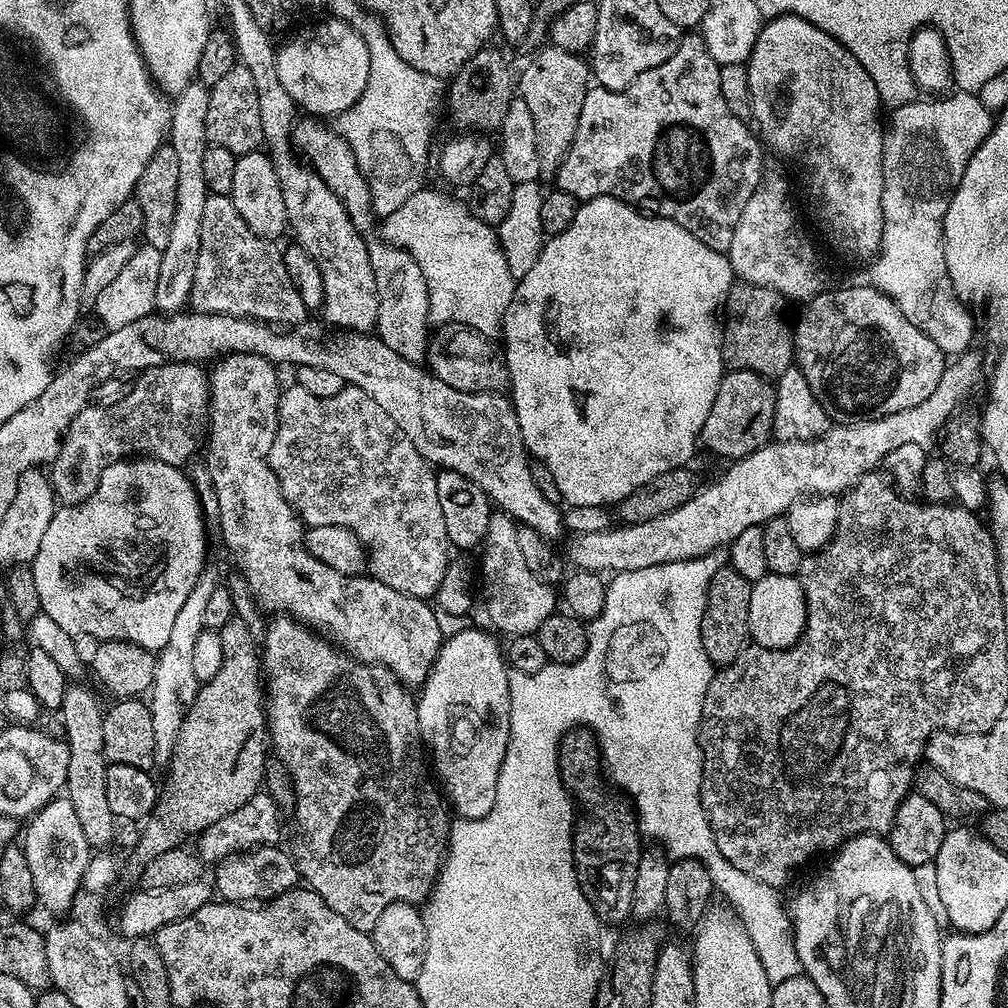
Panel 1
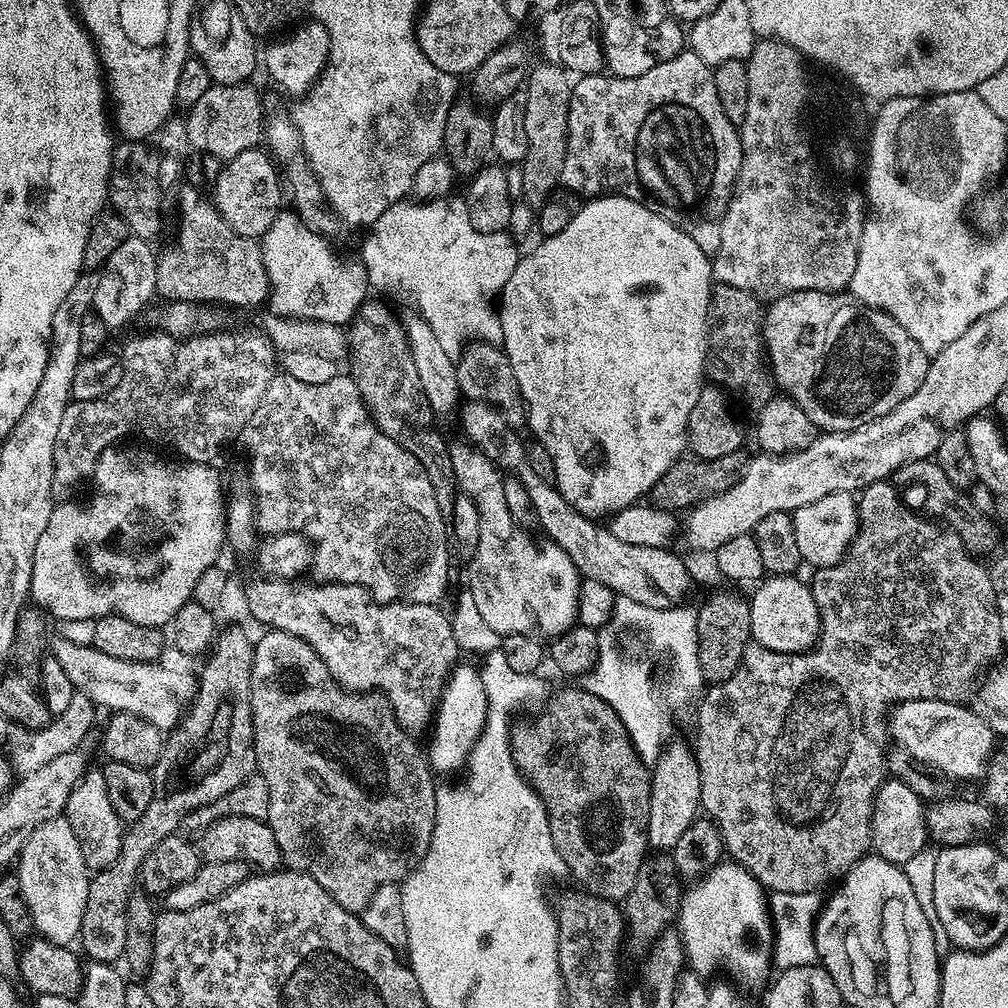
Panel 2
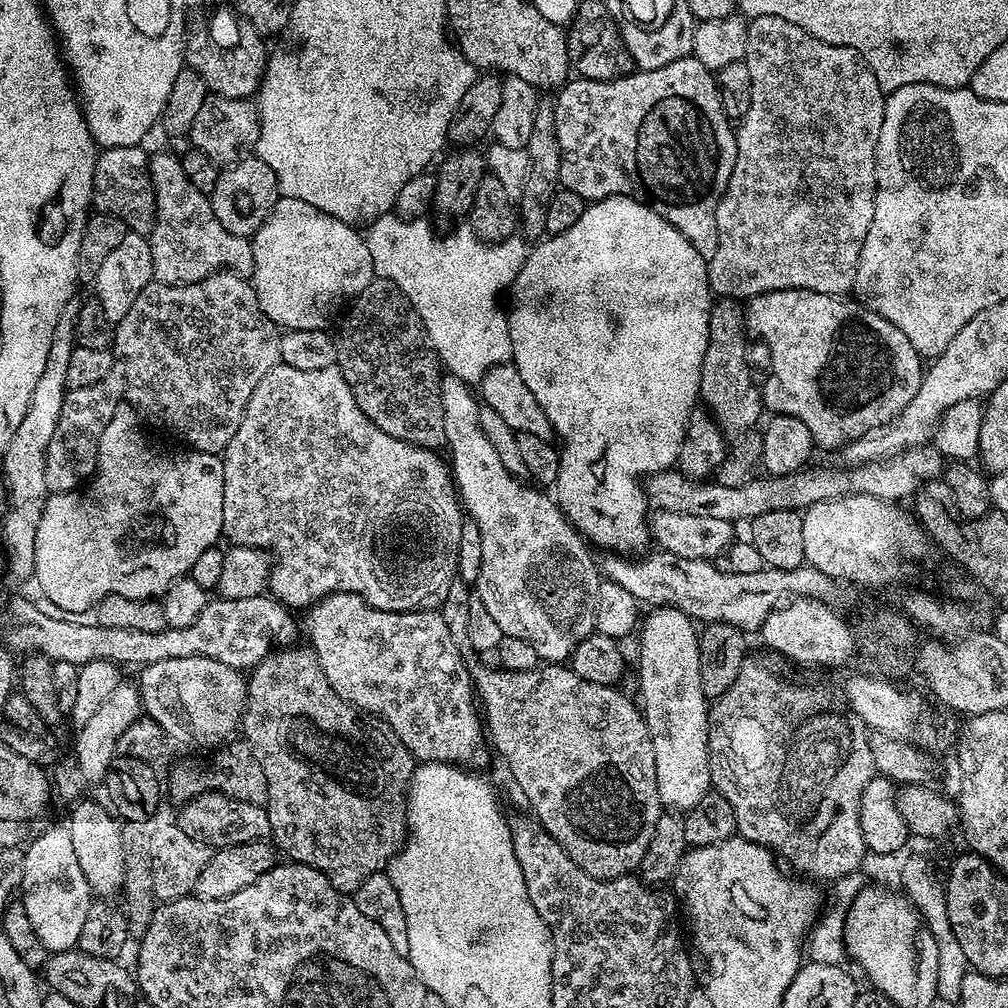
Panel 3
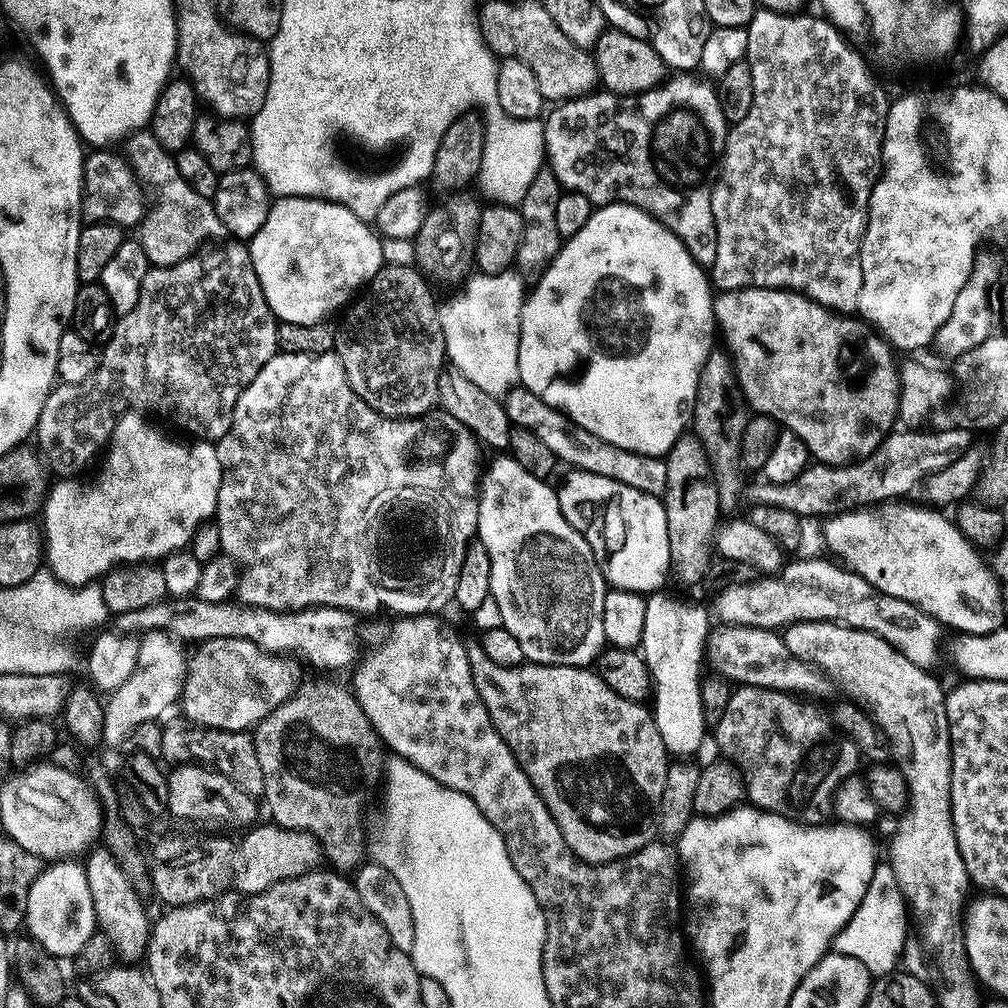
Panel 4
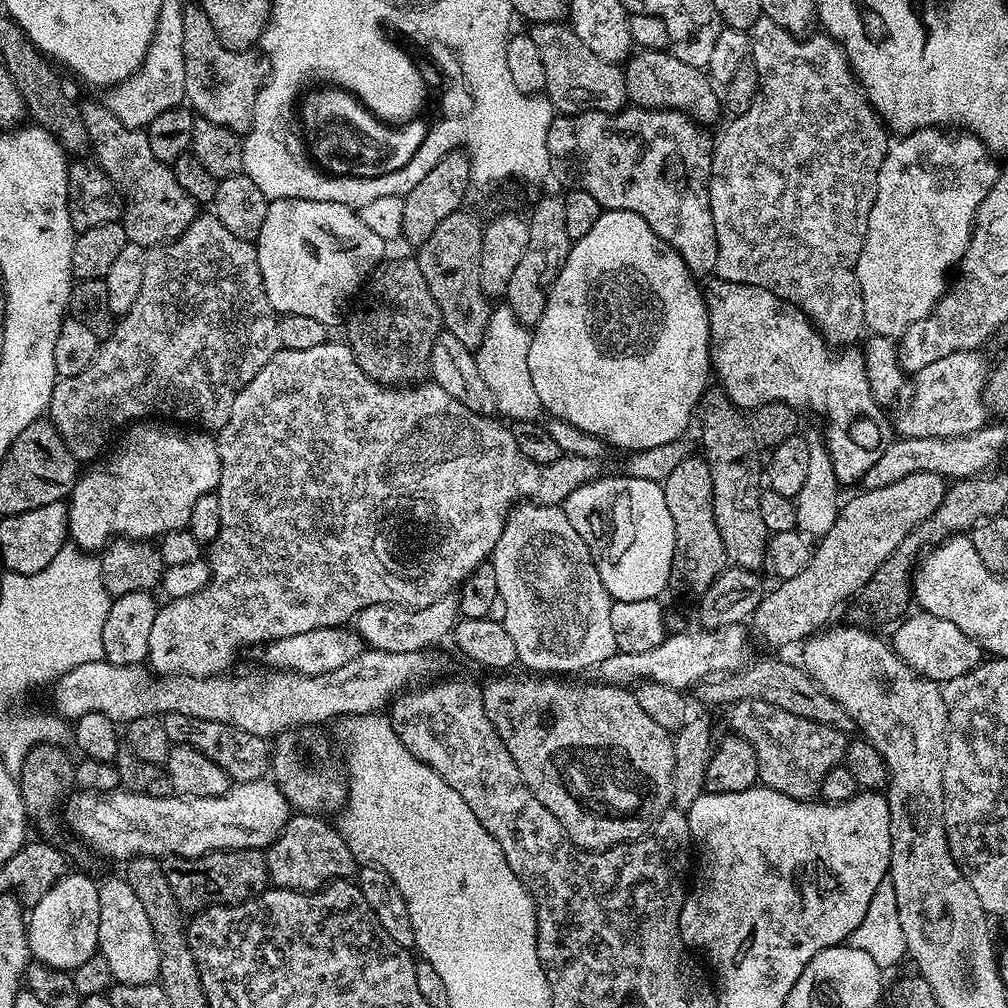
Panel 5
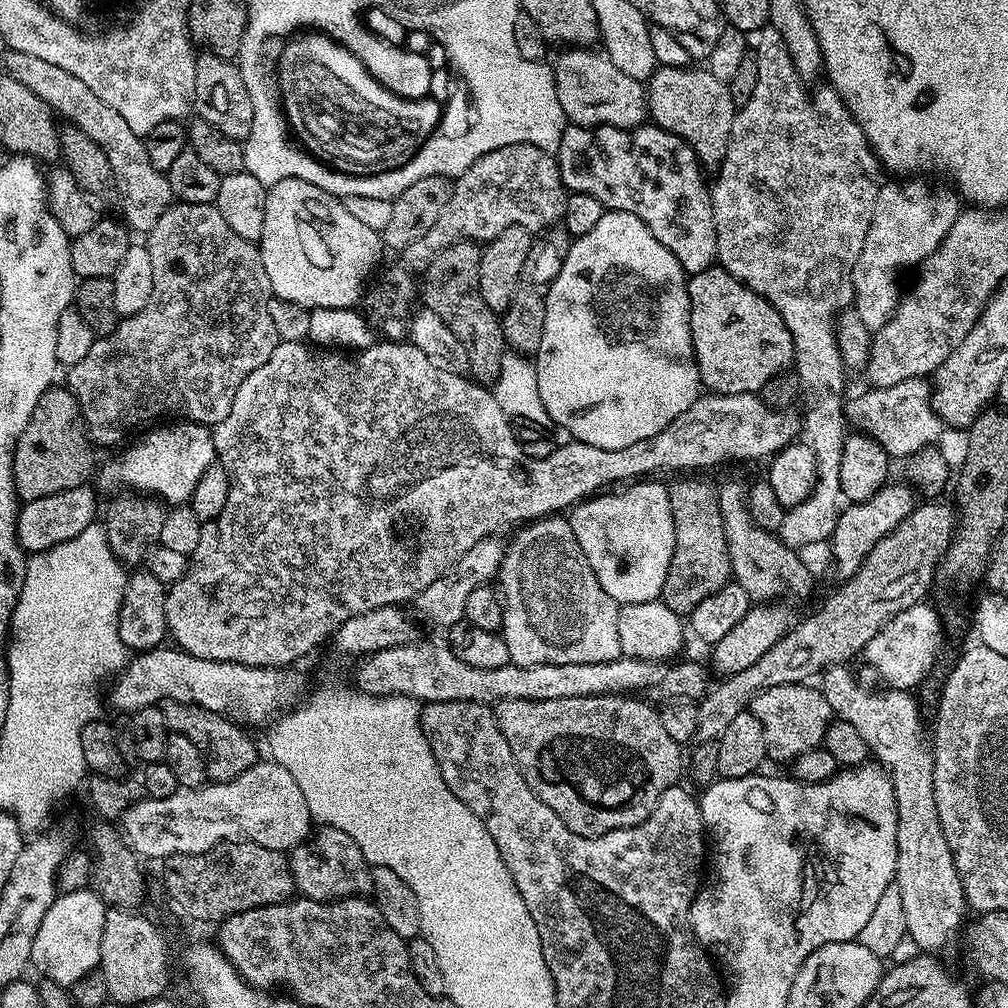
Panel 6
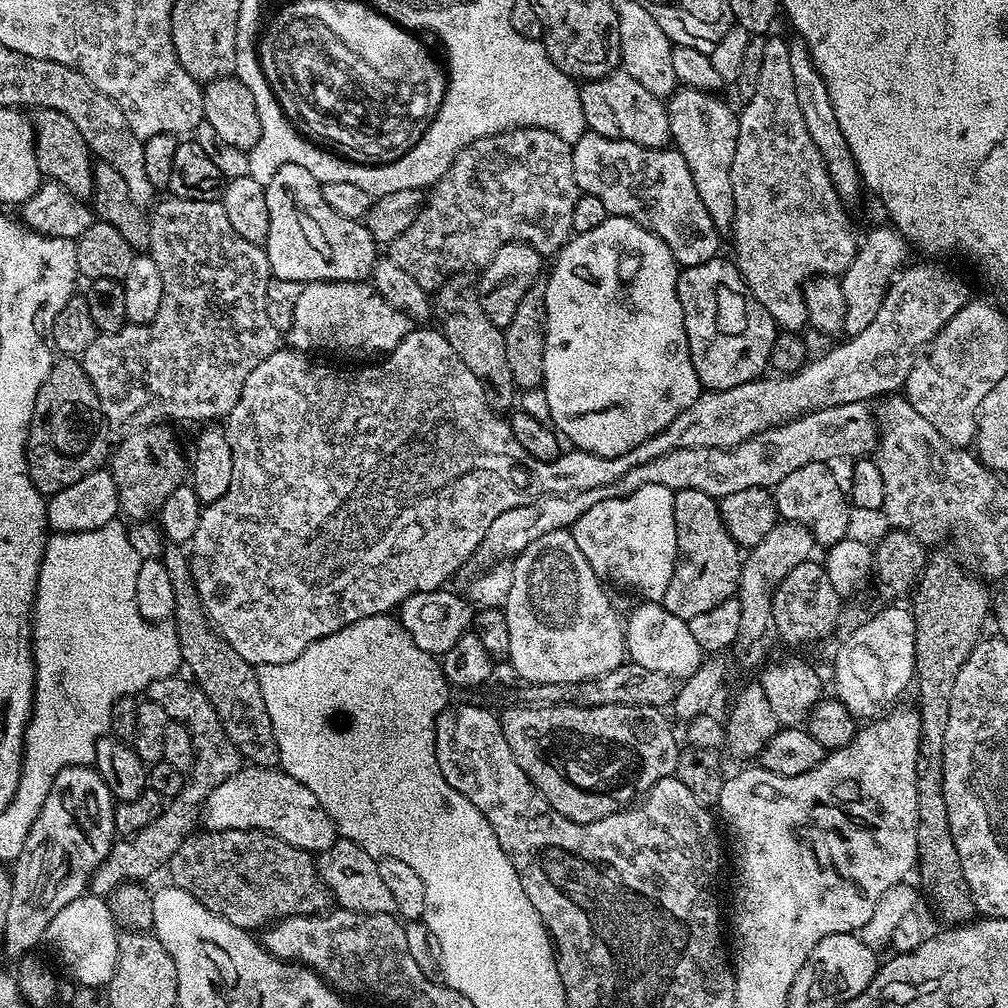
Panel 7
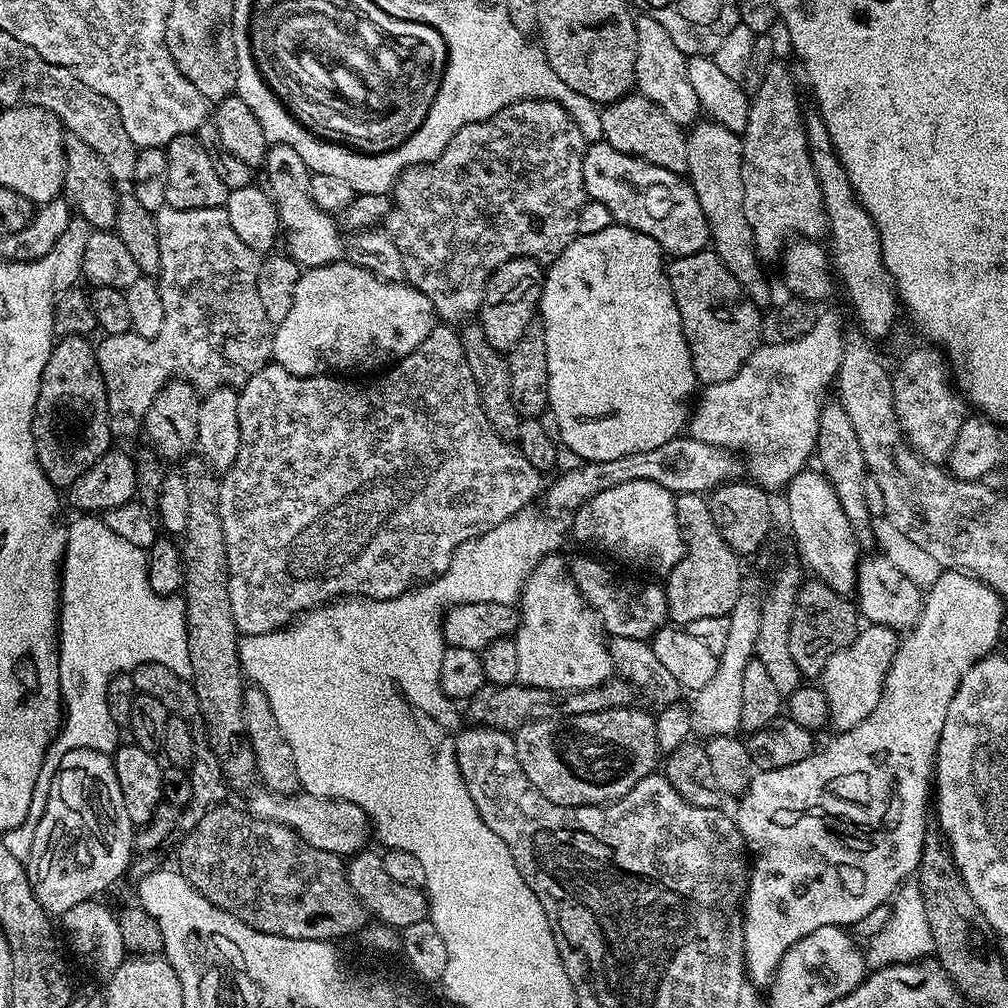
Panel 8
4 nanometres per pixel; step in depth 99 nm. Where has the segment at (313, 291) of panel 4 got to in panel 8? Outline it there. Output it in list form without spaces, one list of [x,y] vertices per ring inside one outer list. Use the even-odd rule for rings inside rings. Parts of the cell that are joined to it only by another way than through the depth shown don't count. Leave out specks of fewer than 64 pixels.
[[[274,144],[269,147],[262,168],[268,171],[266,188],[278,210],[282,244],[288,247],[285,248],[287,255],[305,269],[337,263],[345,255],[346,240],[335,219],[314,206],[310,198],[310,173],[306,162],[302,162],[301,156],[291,146]]]

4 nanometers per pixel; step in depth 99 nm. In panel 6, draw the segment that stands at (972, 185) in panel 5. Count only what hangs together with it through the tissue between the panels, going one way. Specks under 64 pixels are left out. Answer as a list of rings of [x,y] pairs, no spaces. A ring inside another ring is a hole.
[[[920,178],[896,182],[900,184],[881,183],[878,202],[874,202],[874,218],[870,230],[866,230],[866,242],[862,242],[862,254],[854,262],[854,304],[862,322],[873,330],[882,327],[900,303],[900,275],[907,268],[923,264],[931,252],[938,250],[962,210],[961,197],[951,187],[931,188],[916,179]]]

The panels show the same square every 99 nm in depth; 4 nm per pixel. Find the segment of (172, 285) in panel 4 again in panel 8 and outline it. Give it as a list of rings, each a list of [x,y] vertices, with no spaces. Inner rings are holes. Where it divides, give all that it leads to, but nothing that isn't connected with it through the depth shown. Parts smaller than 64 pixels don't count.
[[[165,206],[155,213],[156,229],[158,230],[158,251],[162,254],[162,266],[158,277],[161,285],[180,284],[180,372],[179,379],[190,382],[197,393],[207,394],[215,388],[239,389],[258,370],[262,370],[265,364],[272,360],[272,334],[274,325],[266,318],[266,310],[262,310],[262,302],[258,299],[258,270],[261,257],[238,234],[234,234],[234,226],[230,226],[230,218],[223,207],[203,208],[202,210],[178,210]],[[134,331],[117,336],[104,336],[101,344],[95,345],[96,361],[102,374],[102,382],[106,386],[106,402],[108,403],[108,425],[113,437],[132,436],[141,431],[144,416],[150,410],[154,398],[165,388],[168,381],[173,379],[172,348],[164,338],[147,340]]]

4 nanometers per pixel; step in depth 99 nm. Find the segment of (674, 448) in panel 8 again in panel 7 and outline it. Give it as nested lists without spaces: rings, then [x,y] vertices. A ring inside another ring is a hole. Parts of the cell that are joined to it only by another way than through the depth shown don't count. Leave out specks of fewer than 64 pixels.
[[[850,402],[849,404],[835,404],[829,408],[819,408],[817,412],[805,412],[796,420],[789,420],[787,424],[778,424],[759,432],[757,436],[751,436],[746,442],[742,442],[733,448],[683,448],[682,450],[670,450],[670,454],[662,454],[658,458],[650,458],[650,462],[642,462],[642,466],[634,466],[632,470],[626,470],[620,478],[614,482],[602,486],[594,486],[577,492],[564,494],[552,493],[550,496],[540,496],[534,502],[526,506],[514,506],[514,510],[506,510],[506,514],[498,514],[490,530],[486,530],[486,538],[482,538],[479,548],[476,550],[475,559],[481,560],[484,566],[491,565],[497,558],[515,558],[530,542],[542,538],[542,534],[550,534],[554,530],[568,530],[590,506],[598,506],[598,502],[606,502],[610,498],[626,498],[634,494],[634,490],[642,490],[642,486],[666,486],[670,491],[678,490],[702,490],[702,494],[710,494],[717,498],[726,494],[734,494],[737,490],[750,490],[751,488],[775,489],[786,474],[798,470],[798,466],[810,466],[810,462],[828,464],[832,460],[840,460],[843,456],[851,458],[864,458],[875,453],[878,439],[876,417],[873,409],[865,402]]]

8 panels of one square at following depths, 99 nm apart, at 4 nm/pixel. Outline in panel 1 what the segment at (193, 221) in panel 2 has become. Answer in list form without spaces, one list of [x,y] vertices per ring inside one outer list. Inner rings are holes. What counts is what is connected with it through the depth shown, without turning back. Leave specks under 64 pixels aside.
[[[231,195],[205,198],[200,249],[190,304],[197,312],[227,316],[250,316],[263,324],[295,326],[305,323],[310,309],[304,305],[284,265],[284,253],[271,240],[264,240],[234,210]]]

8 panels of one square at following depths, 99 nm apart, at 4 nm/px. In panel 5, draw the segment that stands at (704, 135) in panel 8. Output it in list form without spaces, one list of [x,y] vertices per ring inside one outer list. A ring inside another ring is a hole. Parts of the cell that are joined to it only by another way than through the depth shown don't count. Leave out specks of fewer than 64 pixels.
[[[647,50],[633,51],[622,68],[626,78],[626,92],[629,101],[638,108],[670,108],[673,112],[685,112],[691,116],[697,124],[709,126],[722,116],[722,96],[714,87],[711,79],[701,69],[694,66],[686,66],[682,58],[673,56],[671,51],[649,52]]]

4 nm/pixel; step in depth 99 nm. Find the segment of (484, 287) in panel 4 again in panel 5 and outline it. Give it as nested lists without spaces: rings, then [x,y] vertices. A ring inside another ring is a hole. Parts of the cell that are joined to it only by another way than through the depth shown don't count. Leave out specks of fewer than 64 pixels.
[[[500,304],[489,313],[487,330],[475,351],[479,374],[486,386],[493,391],[495,406],[499,415],[511,421],[533,420],[541,415],[540,399],[535,393],[533,378],[530,375],[529,350],[532,341],[529,329],[518,322],[515,314],[506,304]]]

